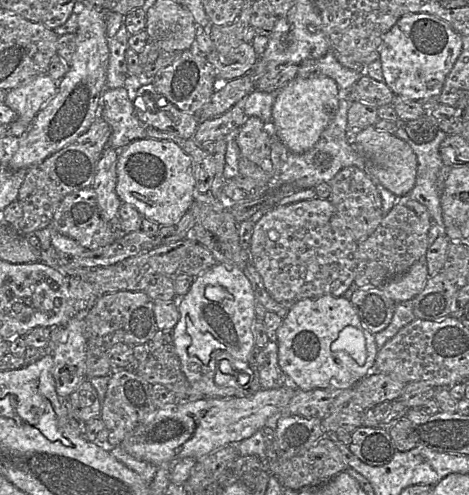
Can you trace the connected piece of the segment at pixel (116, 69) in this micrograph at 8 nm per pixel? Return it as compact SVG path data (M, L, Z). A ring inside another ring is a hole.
M122 26L113 38L109 39L109 59L106 76L106 88L125 87L128 78L126 52L130 34L126 26Z

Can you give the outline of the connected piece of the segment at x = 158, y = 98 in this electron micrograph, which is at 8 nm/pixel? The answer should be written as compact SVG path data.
M153 84L128 91L135 115L143 124L184 139L193 138L200 123L198 115L179 110Z

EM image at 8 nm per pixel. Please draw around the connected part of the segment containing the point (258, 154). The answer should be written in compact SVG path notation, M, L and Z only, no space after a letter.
M249 116L240 126L237 144L242 157L247 158L264 171L271 171L272 162L268 157L272 127L260 118Z

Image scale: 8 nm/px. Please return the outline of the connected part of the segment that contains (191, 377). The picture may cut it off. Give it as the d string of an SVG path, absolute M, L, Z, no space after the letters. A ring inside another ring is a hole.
M216 263L211 268L207 269L206 271L204 271L203 273L195 277L195 280L191 288L187 292L187 294L185 294L183 297L178 299L180 319L178 323L176 324L176 326L173 328L173 344L174 344L176 353L180 359L181 369L183 373L185 374L191 386L195 388L196 390L198 390L198 392L200 392L203 395L203 397L233 397L233 396L236 396L236 388L221 387L215 383L214 376L215 376L217 366L219 366L220 361L226 358L217 360L213 358L213 353L217 350L225 351L228 354L230 354L234 359L237 359L242 362L248 362L250 353L255 346L255 337L254 337L255 304L256 304L255 294L251 286L251 282L247 278L245 272L237 266L234 266L231 264L223 264L223 263Z

